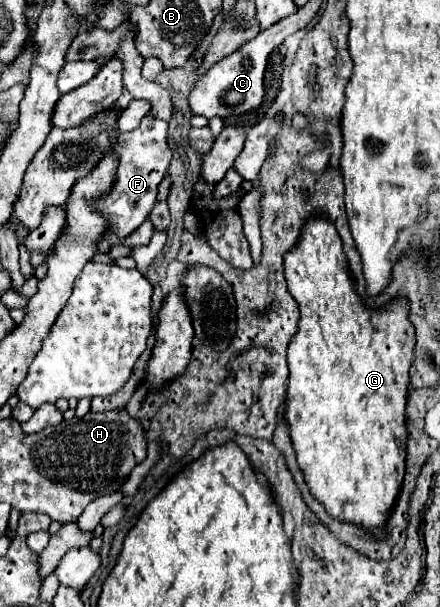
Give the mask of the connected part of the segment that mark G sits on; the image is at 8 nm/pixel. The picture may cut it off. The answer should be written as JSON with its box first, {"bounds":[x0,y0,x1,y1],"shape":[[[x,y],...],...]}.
{"bounds":[284,218,414,540],"shape":[[[310,218],[308,224],[302,228],[300,242],[296,248],[292,248],[284,256],[284,268],[286,268],[286,280],[288,280],[288,290],[294,296],[294,300],[300,306],[300,322],[298,322],[298,332],[294,340],[288,346],[288,402],[286,402],[286,422],[288,422],[288,432],[296,450],[298,466],[304,474],[304,480],[312,492],[312,496],[326,508],[326,512],[334,520],[344,520],[348,524],[358,526],[360,530],[368,532],[370,538],[374,540],[384,540],[384,520],[392,514],[392,508],[396,506],[398,494],[400,494],[400,484],[404,480],[404,436],[408,436],[408,428],[404,428],[404,408],[408,402],[408,384],[410,384],[410,368],[412,368],[412,354],[414,354],[414,326],[408,320],[408,304],[404,300],[396,300],[388,304],[384,310],[366,310],[364,304],[360,302],[358,294],[354,292],[354,278],[348,268],[348,260],[342,252],[342,240],[336,232],[336,228],[326,220],[326,218]]]}

